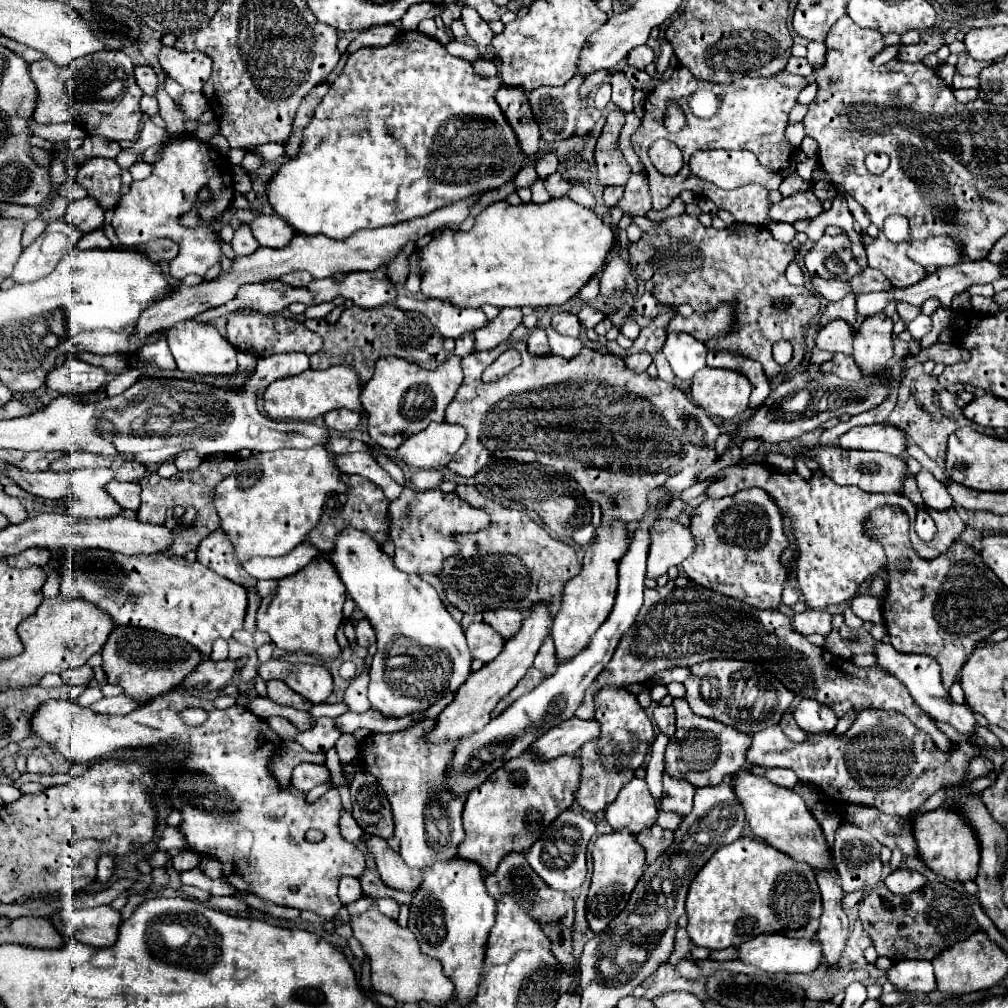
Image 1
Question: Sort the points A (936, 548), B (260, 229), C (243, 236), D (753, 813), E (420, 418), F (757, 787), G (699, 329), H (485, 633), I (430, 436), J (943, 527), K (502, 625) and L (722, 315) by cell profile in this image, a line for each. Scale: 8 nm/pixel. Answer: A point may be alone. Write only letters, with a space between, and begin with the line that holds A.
A J
B
C
D F
E
G L
H
I
K

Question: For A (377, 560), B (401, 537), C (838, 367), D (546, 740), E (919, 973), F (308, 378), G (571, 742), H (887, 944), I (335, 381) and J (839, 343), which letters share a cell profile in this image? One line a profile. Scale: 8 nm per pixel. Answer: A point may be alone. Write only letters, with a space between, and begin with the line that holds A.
A
B
C
D G
E
F I
H
J

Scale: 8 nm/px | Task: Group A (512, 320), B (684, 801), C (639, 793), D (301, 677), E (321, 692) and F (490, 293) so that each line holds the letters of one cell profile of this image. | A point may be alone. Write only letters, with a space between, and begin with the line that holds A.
A
B
C
D E
F

